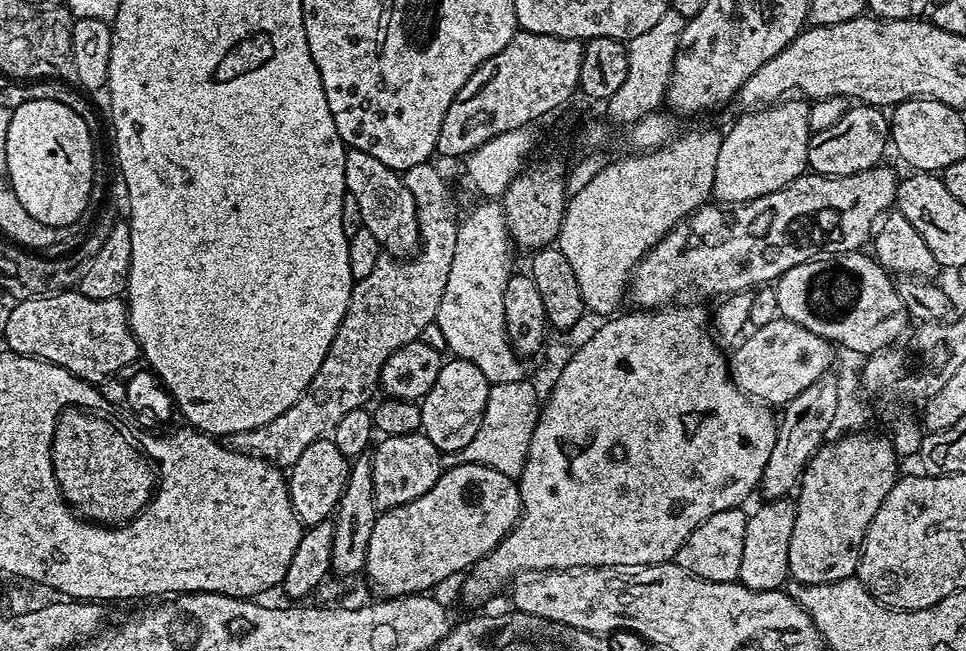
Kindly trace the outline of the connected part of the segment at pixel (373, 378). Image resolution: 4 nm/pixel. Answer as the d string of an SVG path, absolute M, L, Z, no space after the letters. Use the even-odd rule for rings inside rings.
M429 162L410 166L410 170L403 173L406 190L410 190L410 194L414 196L414 206L418 210L418 251L411 258L381 255L378 266L374 266L374 270L370 270L366 278L353 283L348 309L338 326L338 334L334 334L334 342L330 342L330 350L322 366L318 366L318 374L314 374L310 386L306 386L302 398L298 398L298 402L294 402L294 406L290 406L286 414L278 414L274 422L266 422L266 426L258 426L254 430L246 430L227 437L227 447L247 456L260 456L281 470L291 469L292 464L298 462L298 457L306 451L306 446L310 446L310 442L325 439L334 430L334 426L342 422L342 417L350 414L350 410L358 410L369 403L367 400L371 398L372 391L377 391L380 371L386 360L407 343L421 339L426 326L434 323L454 257L458 225L458 215L456 216L456 208L452 205L452 196L448 193L448 184L434 165L435 163Z

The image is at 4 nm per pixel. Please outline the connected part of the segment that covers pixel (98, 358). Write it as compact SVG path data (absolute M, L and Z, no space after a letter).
M68 289L29 296L12 307L4 324L7 351L62 366L87 384L99 386L107 376L115 376L126 366L136 364L141 355L128 320L127 305L121 297L90 299L77 289Z

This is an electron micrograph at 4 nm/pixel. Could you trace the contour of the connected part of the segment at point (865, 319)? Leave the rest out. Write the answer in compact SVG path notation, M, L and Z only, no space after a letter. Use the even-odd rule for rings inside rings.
M857 250L855 252L841 252L839 256L825 256L818 260L807 260L802 262L798 266L794 266L790 270L786 270L782 275L780 275L779 280L775 281L774 287L776 293L778 294L778 310L780 311L780 316L783 319L789 320L790 322L798 322L798 326L802 326L806 330L810 330L814 334L818 334L822 338L832 341L833 345L839 346L840 344L844 348L849 348L852 352L861 352L861 357L867 358L873 356L875 352L883 352L884 349L892 347L893 344L897 343L909 331L910 328L910 317L907 312L906 306L902 302L902 298L898 296L895 290L892 288L893 277L886 271L882 265L876 261L867 251ZM840 280L844 284L852 283L856 287L856 297L848 304L848 309L845 310L841 316L836 316L833 320L828 320L828 292L832 292L836 287L839 286Z

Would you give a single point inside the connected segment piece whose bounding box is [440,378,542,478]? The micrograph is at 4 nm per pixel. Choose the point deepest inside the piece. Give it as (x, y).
(503, 441)

